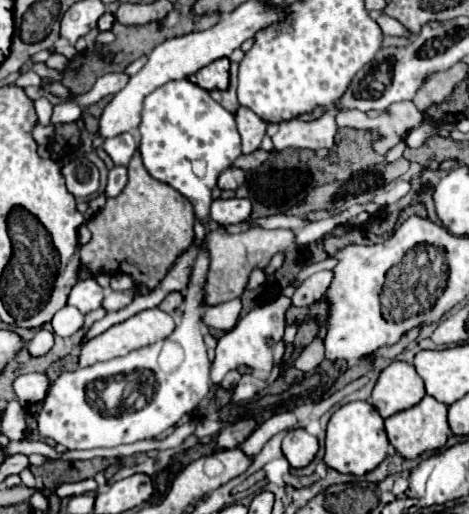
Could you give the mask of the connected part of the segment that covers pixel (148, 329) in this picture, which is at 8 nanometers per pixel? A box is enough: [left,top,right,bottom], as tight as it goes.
[78,308,176,368]

